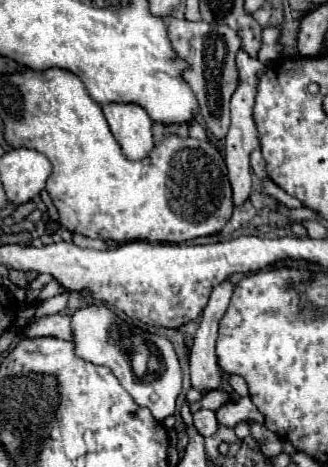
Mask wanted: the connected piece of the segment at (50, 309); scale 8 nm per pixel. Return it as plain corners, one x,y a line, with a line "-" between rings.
67,291
65,293
56,295
48,300
46,300
41,306
39,306
35,311
35,316
27,324
27,326
21,328
20,330
26,329
33,321
37,321
41,317
47,315
54,315
64,309
68,303
68,299
71,292

